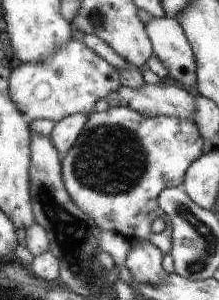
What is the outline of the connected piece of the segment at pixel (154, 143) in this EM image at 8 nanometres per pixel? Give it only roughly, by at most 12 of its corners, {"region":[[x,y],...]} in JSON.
{"region":[[89,113],[62,157],[77,207],[149,240],[157,203],[203,153],[191,118]]}

